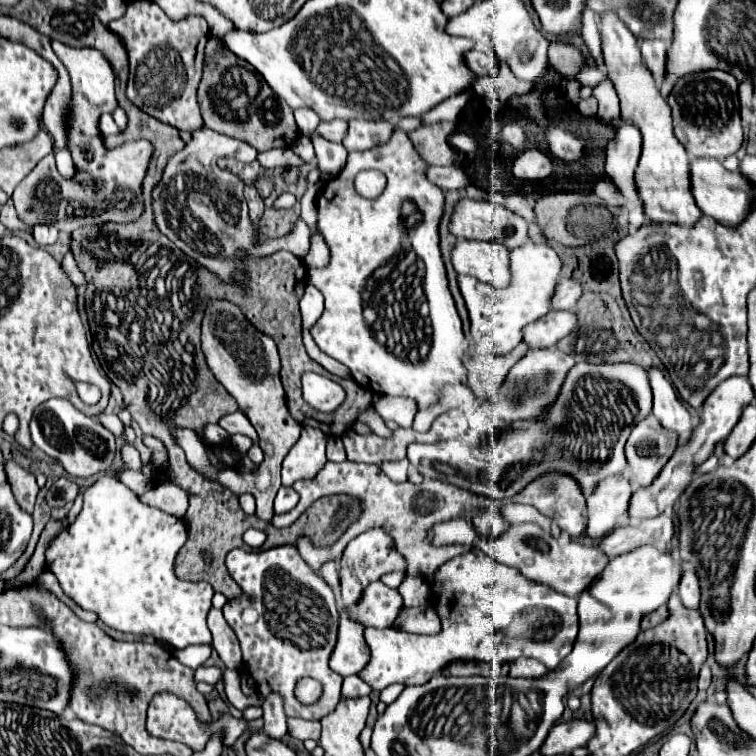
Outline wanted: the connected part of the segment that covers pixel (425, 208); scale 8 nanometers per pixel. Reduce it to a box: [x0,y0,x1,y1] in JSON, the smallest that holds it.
[307,131,469,407]

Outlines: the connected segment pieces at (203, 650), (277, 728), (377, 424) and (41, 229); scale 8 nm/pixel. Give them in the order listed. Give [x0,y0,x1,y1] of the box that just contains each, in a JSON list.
[[175,645,211,669],[261,693,287,739],[359,409,393,439],[33,225,57,247]]

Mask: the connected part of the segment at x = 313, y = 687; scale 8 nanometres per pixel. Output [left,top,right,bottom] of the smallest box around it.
[295,679,322,703]

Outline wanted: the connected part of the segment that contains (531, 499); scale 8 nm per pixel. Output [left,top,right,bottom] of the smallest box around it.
[509,473,585,537]

